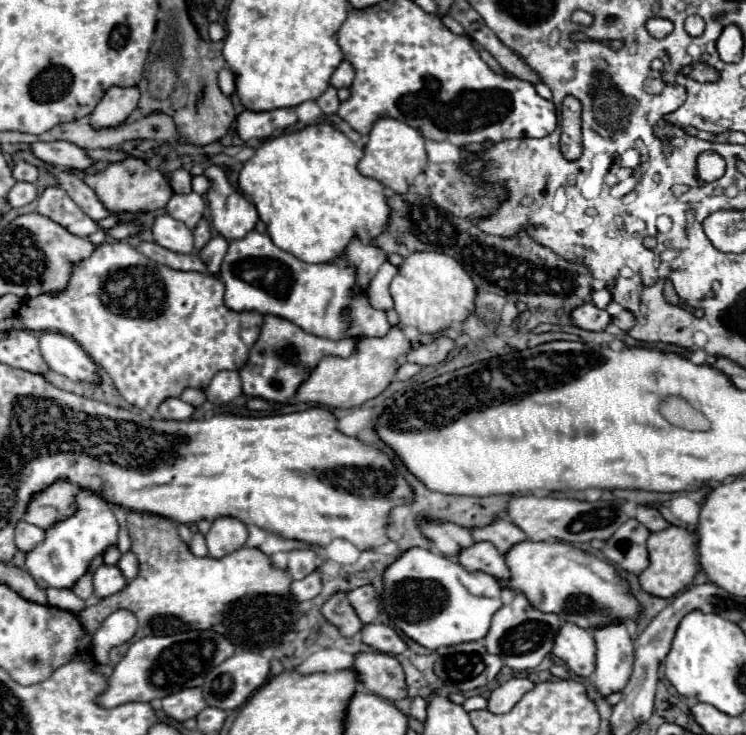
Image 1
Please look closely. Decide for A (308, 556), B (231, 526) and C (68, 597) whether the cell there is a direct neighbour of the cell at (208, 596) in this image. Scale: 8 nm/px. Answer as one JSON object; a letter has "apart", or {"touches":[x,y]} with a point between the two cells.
{"A":{"touches":[288,574]},"B":{"touches":[226,555]},"C":{"touches":[81,609]}}

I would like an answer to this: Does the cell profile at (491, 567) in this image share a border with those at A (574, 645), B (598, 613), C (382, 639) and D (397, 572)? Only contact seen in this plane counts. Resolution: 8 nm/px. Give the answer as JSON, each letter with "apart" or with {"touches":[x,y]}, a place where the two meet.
{"A":"apart","B":{"touches":[507,568]},"C":"apart","D":{"touches":[474,570]}}

